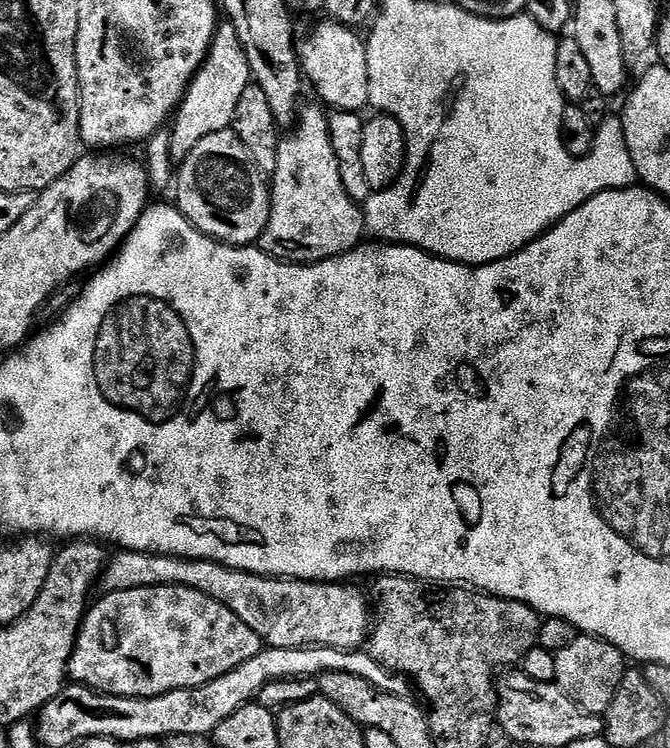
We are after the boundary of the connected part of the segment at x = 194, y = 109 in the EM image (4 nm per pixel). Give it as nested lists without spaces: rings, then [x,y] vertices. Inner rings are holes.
[[[231,22],[217,23],[208,57],[188,84],[184,99],[174,113],[174,123],[170,128],[173,161],[185,160],[202,138],[231,129],[236,120],[238,102],[250,83],[253,83],[250,62],[246,58],[246,50],[242,50],[242,42],[238,42],[238,30],[234,30]]]

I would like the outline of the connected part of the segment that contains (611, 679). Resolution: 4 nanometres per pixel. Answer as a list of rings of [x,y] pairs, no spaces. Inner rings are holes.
[[[580,634],[570,646],[558,650],[555,654],[558,669],[556,684],[582,711],[603,714],[610,706],[610,702],[614,702],[614,694],[620,688],[624,677],[626,671],[624,653],[598,636]]]

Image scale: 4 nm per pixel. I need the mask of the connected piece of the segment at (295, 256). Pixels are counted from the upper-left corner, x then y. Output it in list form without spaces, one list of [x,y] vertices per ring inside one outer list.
[[[316,104],[301,107],[294,127],[280,141],[276,169],[270,173],[270,222],[258,244],[267,256],[286,264],[317,264],[341,256],[359,248],[366,236],[365,213],[342,186],[330,142],[329,113]]]

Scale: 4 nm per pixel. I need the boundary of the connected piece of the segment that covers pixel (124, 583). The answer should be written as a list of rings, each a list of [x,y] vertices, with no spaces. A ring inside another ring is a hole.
[[[120,550],[111,557],[102,577],[104,592],[142,590],[150,586],[186,586],[222,602],[269,648],[340,648],[344,652],[365,647],[374,627],[374,612],[368,609],[368,600],[348,582],[317,582],[314,580],[289,580],[283,576],[259,576],[230,566],[222,566],[209,560],[181,560],[179,556],[155,556],[153,552],[129,552]]]

